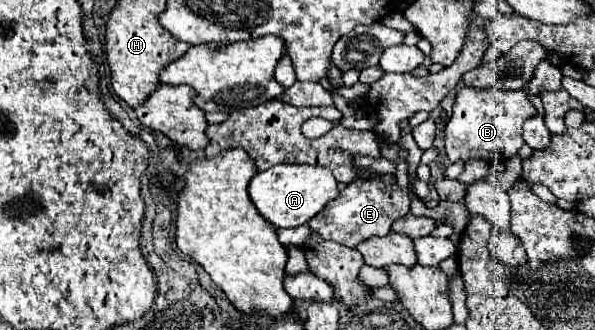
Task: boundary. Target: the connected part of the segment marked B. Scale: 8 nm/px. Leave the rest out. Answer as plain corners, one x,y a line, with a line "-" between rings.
462,86
456,92
452,116
446,124
446,156
450,162
456,160
510,160
524,146
522,124
536,114
536,108
522,90
502,88
470,88

